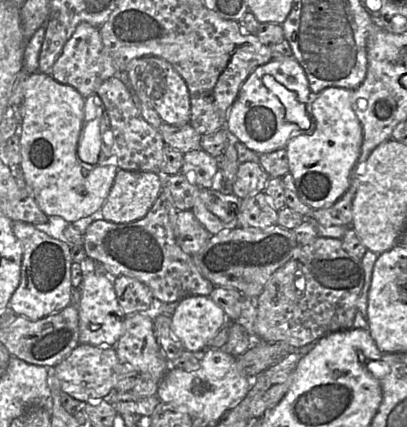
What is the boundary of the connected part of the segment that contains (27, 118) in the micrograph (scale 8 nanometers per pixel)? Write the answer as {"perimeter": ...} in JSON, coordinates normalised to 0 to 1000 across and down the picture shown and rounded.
{"perimeter":[[[86,169],[64,190],[52,295],[52,382],[69,454],[81,459],[98,489],[120,508],[145,506],[170,522],[224,506],[248,489],[278,436],[290,391],[280,384],[211,398],[189,361],[192,328],[209,272],[209,230],[174,199],[152,197],[125,173]]]}

